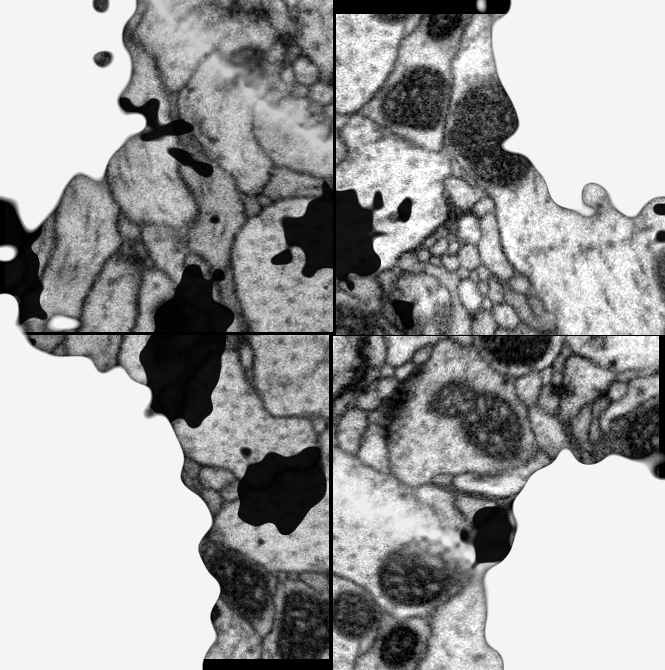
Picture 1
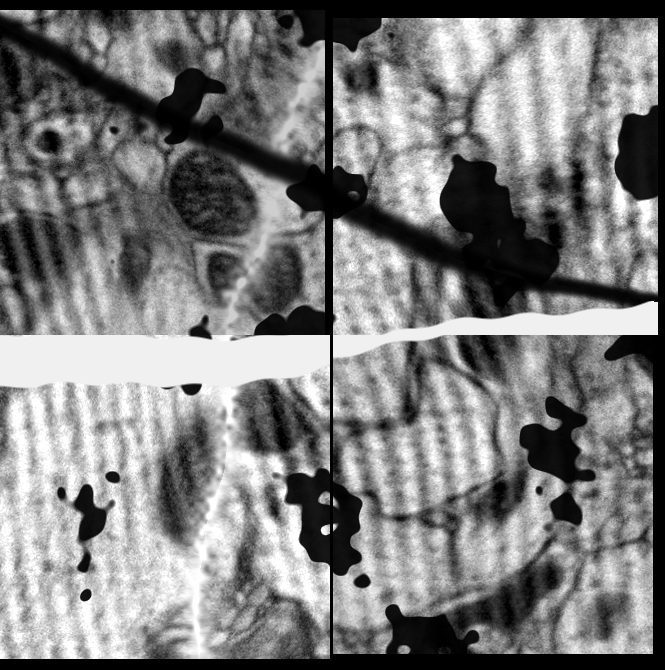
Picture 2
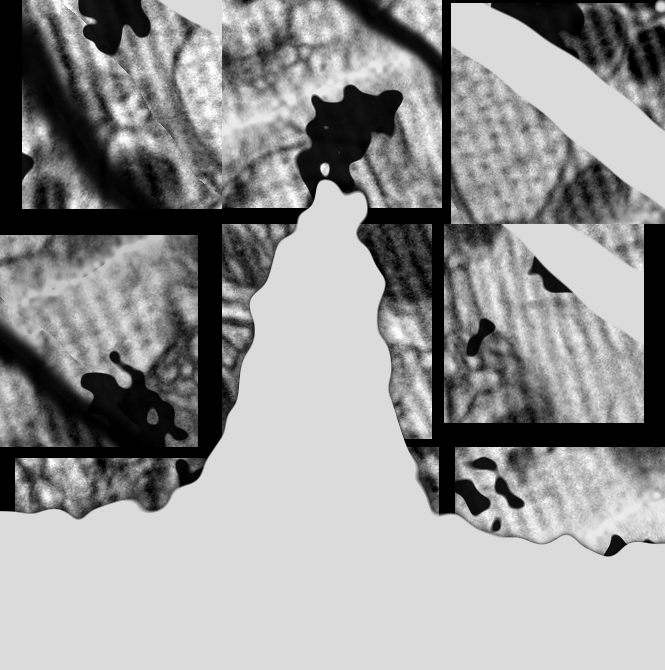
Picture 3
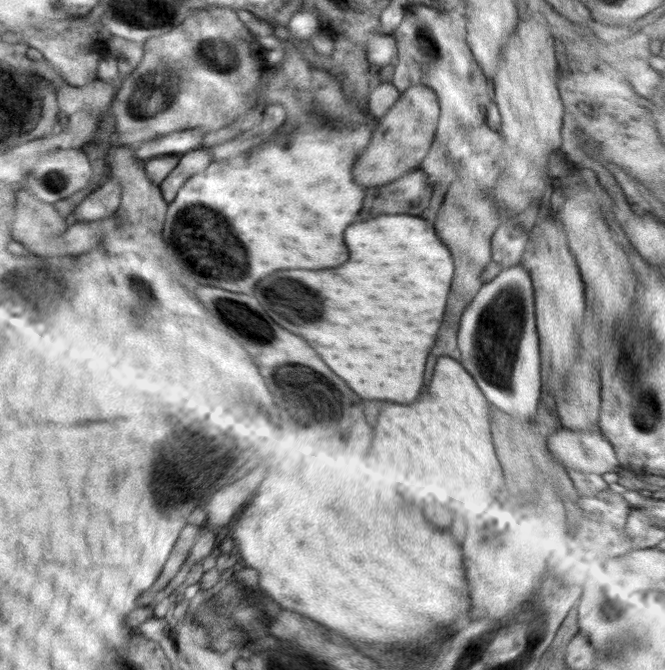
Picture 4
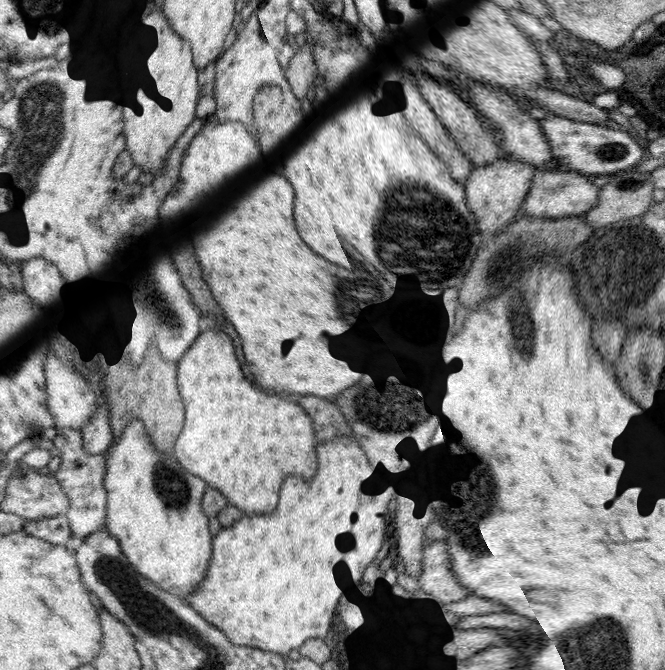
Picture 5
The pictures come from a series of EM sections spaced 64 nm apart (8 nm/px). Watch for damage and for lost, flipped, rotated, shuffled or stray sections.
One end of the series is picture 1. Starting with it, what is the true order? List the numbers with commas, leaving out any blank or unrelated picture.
1, 3, 4, 2, 5

